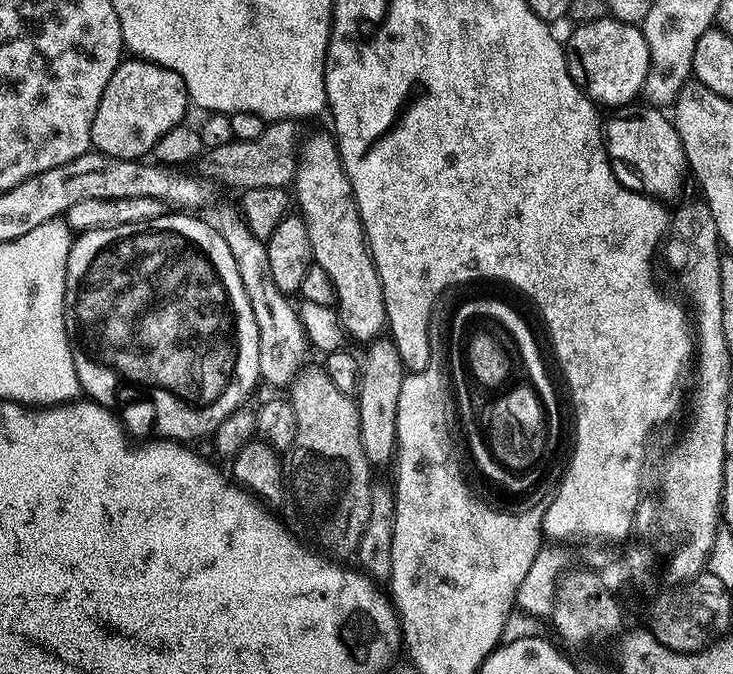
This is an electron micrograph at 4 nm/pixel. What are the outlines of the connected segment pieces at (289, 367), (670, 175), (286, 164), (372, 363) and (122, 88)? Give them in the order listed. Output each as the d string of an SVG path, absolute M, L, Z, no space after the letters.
M235 207L221 210L218 227L226 246L230 246L230 254L234 254L238 278L242 278L246 298L250 298L250 310L254 310L254 322L258 322L258 370L261 381L265 385L268 383L287 389L301 375L300 367L310 353L308 335L296 313L297 305L291 304L288 301L291 300L289 293L280 290L274 282L265 243L249 234L243 217Z
M640 102L621 104L615 109L616 117L603 125L602 131L613 161L621 160L624 164L632 164L636 176L640 179L639 187L645 193L657 198L676 196L684 188L684 171L689 171L688 161L684 157L684 147L675 123L663 116L656 106L643 108Z
M273 120L253 140L232 140L226 146L209 148L206 161L212 167L211 175L218 176L224 183L237 190L274 186L287 189L296 179L298 144L296 146L297 121Z
M377 338L371 341L368 354L362 358L360 386L354 393L362 450L366 450L368 463L373 466L393 463L396 454L396 427L398 426L398 393L406 369L391 338Z
M121 59L110 82L106 82L106 90L102 90L102 102L98 102L98 110L94 114L92 148L123 160L147 157L158 138L187 117L184 115L188 108L188 91L177 72L149 60Z

